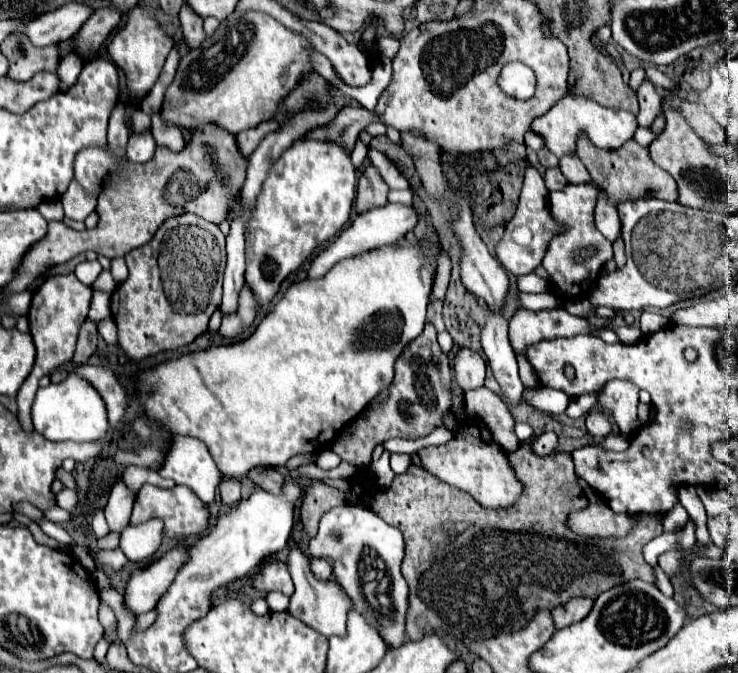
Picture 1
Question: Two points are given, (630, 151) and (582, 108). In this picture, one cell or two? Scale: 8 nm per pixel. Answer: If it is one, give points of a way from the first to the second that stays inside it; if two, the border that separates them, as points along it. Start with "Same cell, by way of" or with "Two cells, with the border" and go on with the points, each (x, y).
Two cells, with the border (575, 152), (577, 147), (577, 138), (581, 135), (588, 137), (596, 147), (602, 149), (617, 149), (618, 147), (624, 145), (626, 141), (633, 140)

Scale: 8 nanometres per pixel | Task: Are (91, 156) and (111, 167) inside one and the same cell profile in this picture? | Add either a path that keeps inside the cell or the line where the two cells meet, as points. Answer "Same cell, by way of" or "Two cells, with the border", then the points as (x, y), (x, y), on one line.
Same cell, by way of (102, 158)

